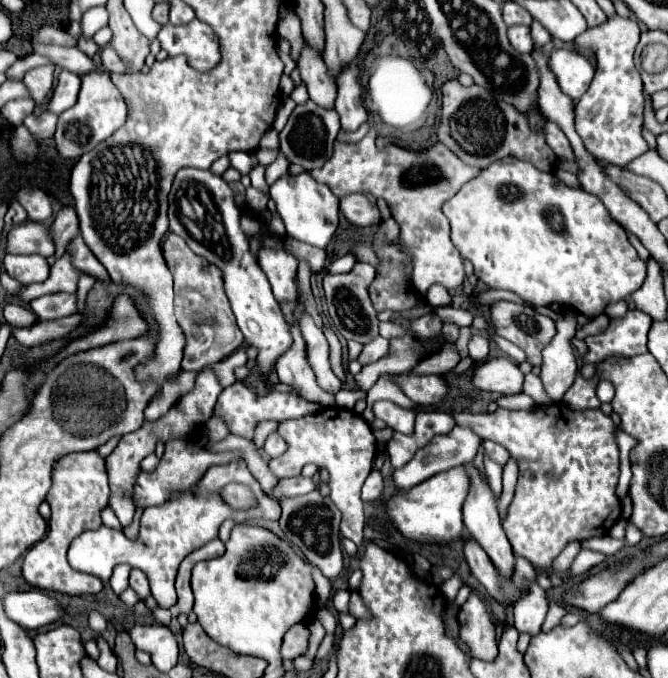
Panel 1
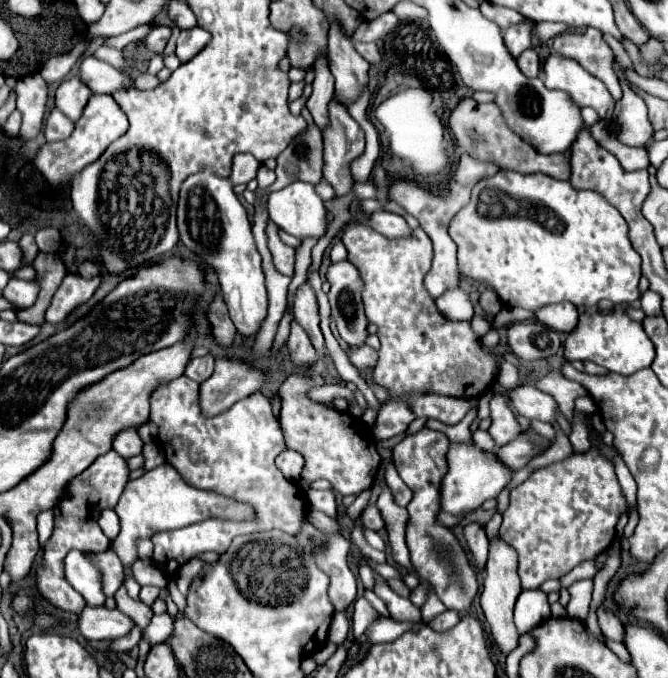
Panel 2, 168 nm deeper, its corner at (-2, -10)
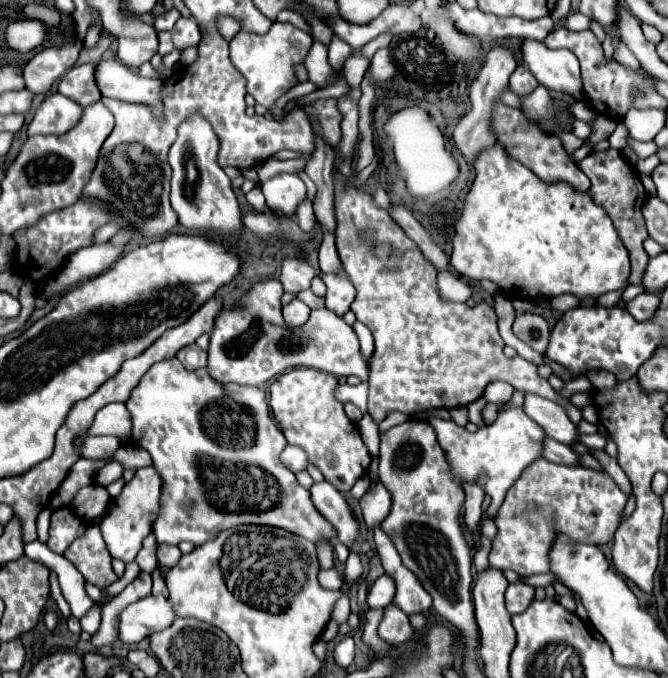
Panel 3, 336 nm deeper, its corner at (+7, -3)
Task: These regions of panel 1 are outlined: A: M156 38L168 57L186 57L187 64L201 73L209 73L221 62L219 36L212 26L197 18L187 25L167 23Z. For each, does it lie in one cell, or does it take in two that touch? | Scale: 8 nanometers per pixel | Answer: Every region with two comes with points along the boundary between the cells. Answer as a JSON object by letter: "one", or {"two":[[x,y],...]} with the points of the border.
{"A":"one"}

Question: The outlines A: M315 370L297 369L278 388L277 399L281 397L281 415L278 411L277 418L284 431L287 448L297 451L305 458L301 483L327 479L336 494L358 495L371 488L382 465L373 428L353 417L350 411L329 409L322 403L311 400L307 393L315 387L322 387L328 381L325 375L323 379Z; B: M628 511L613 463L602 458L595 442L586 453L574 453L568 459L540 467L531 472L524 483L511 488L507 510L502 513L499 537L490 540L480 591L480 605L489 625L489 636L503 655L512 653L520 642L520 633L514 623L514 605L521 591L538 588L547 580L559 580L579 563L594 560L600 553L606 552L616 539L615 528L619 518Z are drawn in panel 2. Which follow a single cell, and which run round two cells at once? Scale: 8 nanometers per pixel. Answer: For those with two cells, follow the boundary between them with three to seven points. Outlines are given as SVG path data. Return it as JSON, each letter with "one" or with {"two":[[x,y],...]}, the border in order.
{"A":"one","B":{"two":[[499,537],[517,555],[516,572],[523,588]]}}

